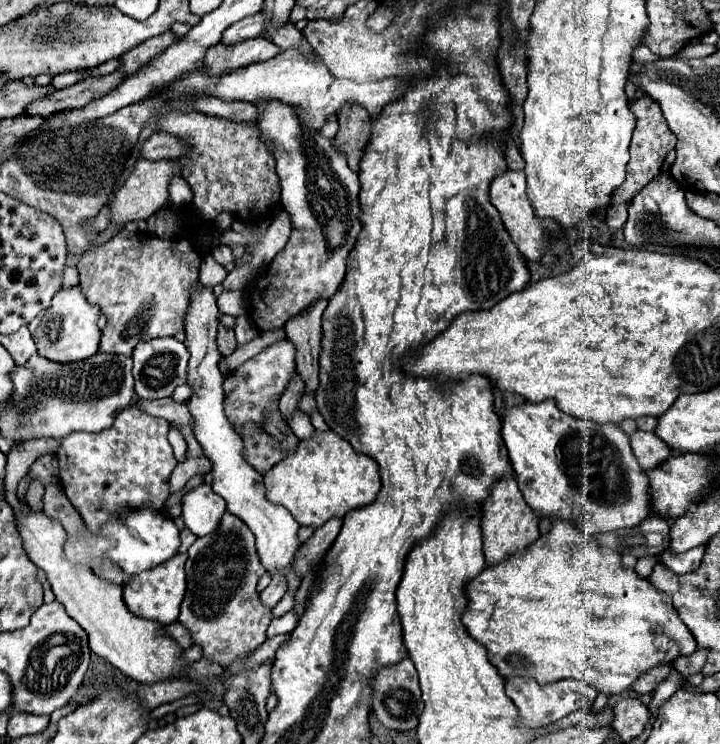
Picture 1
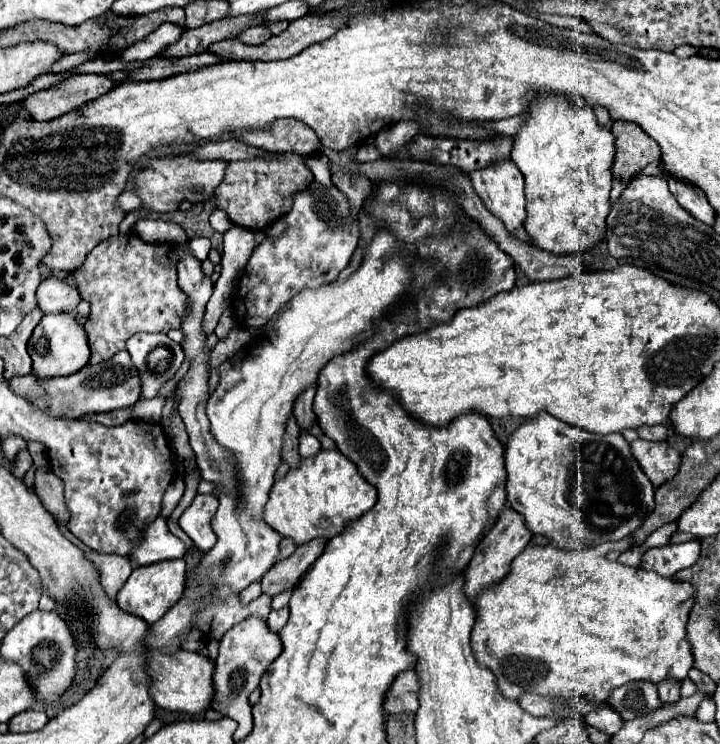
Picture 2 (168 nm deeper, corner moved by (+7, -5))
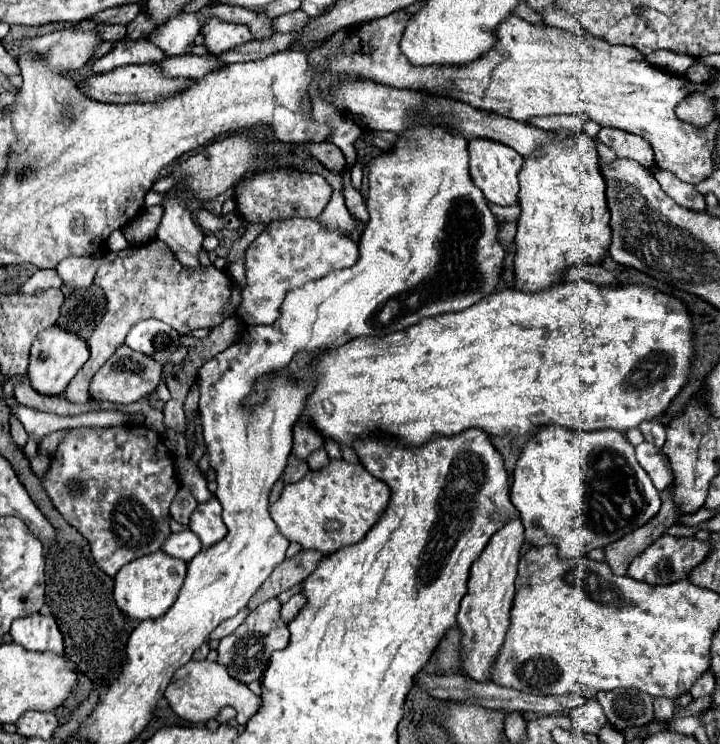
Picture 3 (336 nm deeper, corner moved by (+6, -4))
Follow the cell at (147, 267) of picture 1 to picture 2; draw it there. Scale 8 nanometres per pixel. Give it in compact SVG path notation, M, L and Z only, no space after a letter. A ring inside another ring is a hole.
M127 233L127 235L115 235L105 241L101 241L85 259L81 269L75 271L77 283L79 283L79 293L83 299L91 303L91 313L85 327L87 341L91 347L91 359L89 365L97 365L101 361L111 359L117 351L125 349L125 343L129 335L141 333L141 331L165 331L169 333L171 329L179 329L183 317L189 311L189 299L187 295L179 289L177 285L177 253L171 243L161 243L161 245L149 245L137 235Z

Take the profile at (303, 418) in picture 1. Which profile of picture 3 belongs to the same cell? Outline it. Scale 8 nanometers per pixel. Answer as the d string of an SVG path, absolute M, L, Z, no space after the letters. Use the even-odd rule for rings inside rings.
M318 448L314 454L310 454L310 458L308 458L306 462L308 462L310 470L318 470L318 468L322 468L322 464L326 466L326 462L328 462L328 454L326 454L324 448Z

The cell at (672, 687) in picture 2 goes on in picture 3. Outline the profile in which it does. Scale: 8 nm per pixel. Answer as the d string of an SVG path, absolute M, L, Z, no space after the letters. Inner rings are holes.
M656 698L656 702L654 702L656 720L670 720L674 716L674 710L676 710L676 702L674 700L670 700L670 698Z

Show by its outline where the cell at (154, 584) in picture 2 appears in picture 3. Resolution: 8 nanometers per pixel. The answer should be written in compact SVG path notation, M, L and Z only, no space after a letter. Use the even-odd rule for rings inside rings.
M166 552L146 554L126 566L122 566L114 578L114 600L116 600L118 608L136 620L162 618L178 596L178 590L186 576L187 566L188 564L184 560L172 558Z

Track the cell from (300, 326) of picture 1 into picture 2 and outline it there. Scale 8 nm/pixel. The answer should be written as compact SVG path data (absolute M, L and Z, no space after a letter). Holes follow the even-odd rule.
M315 387L305 391L305 395L301 395L301 399L297 399L295 403L293 415L297 419L297 425L301 427L301 433L307 433L309 427L317 423L317 417L313 413L313 397L315 397Z

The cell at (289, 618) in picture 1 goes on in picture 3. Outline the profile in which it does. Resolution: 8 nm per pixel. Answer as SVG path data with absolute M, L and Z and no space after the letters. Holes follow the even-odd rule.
M296 594L296 596L292 596L284 606L282 606L282 610L280 610L280 618L284 620L284 622L290 622L296 614L298 614L298 610L304 606L304 598L302 598L302 594Z

